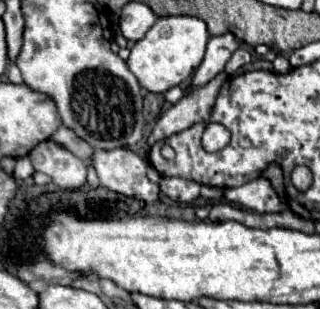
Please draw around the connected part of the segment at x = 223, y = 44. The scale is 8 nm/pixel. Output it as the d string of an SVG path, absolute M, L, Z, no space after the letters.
M224 33L224 35L218 35L218 37L210 37L204 61L196 69L196 73L192 77L192 85L208 83L208 79L212 79L216 73L220 73L224 69L224 65L228 63L228 59L232 57L232 53L238 47L240 47L240 39L234 33Z

